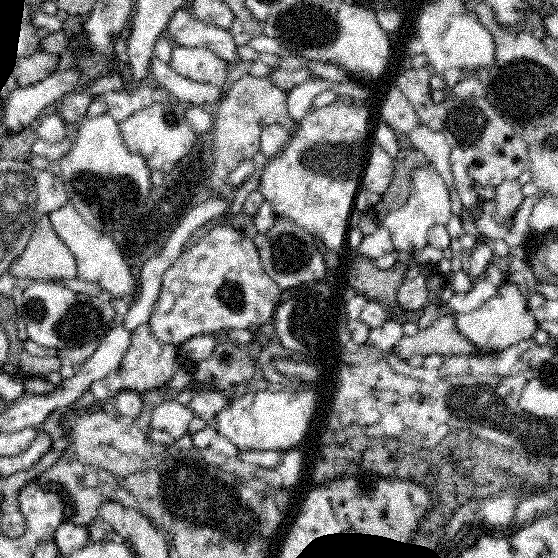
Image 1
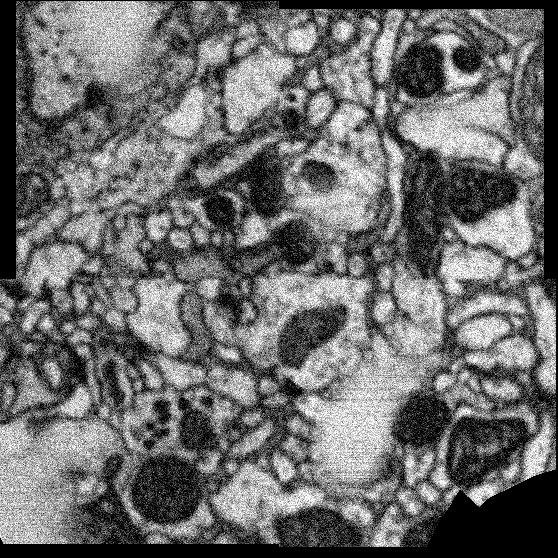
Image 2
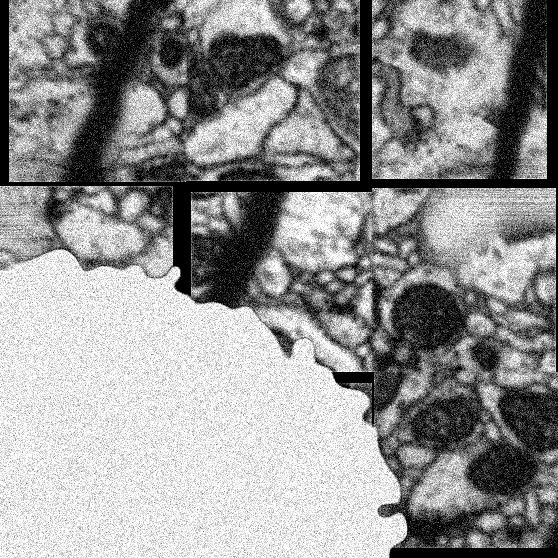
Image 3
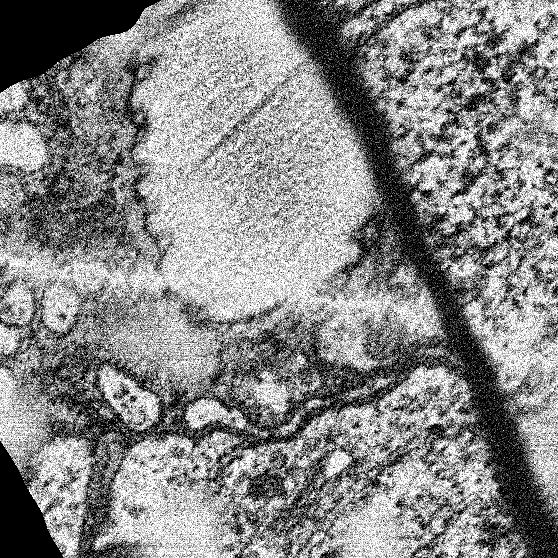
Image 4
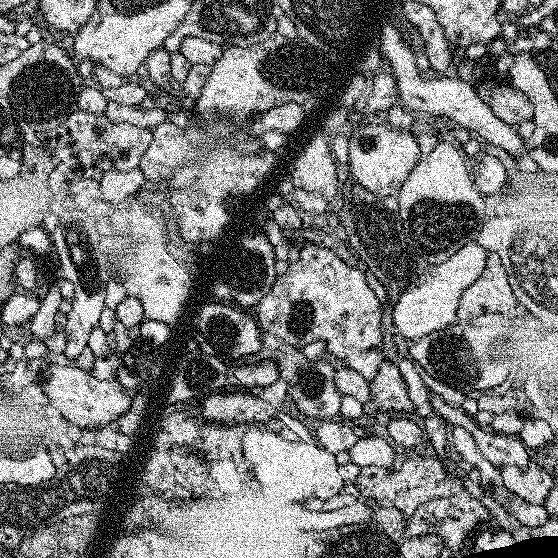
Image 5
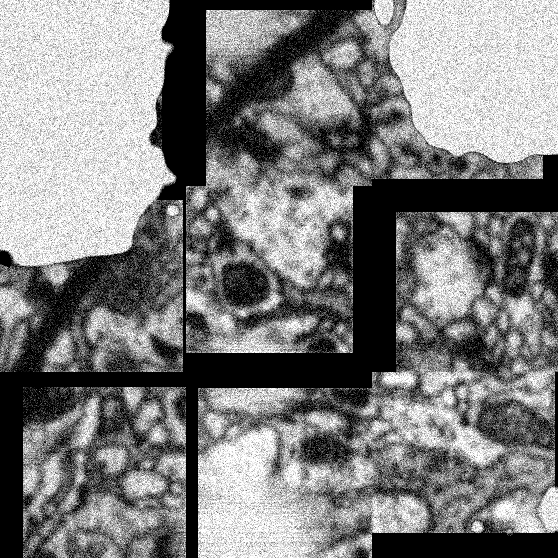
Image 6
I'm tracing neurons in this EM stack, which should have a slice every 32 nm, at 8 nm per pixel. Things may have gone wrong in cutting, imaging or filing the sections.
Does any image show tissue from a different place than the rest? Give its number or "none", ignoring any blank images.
4

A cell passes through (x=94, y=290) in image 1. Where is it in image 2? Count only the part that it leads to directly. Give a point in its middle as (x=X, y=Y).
(x=448, y=100)

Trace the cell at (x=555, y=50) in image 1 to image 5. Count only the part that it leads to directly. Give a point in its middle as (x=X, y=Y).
(x=2, y=55)

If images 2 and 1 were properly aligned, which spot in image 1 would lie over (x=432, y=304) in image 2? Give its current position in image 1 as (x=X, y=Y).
(x=230, y=117)

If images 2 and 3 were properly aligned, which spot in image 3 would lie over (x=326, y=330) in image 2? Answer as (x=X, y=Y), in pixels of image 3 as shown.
(x=462, y=44)

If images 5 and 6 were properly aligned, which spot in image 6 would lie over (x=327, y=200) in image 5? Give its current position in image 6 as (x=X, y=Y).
(x=174, y=245)

